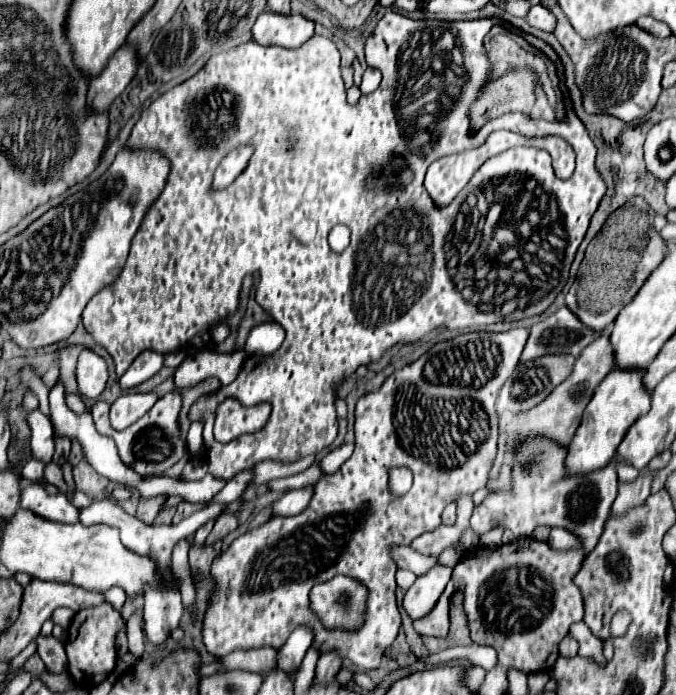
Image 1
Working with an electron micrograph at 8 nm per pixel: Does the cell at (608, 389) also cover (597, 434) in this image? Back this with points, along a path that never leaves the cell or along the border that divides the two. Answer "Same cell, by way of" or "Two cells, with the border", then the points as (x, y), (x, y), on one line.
Same cell, by way of (602, 405)

